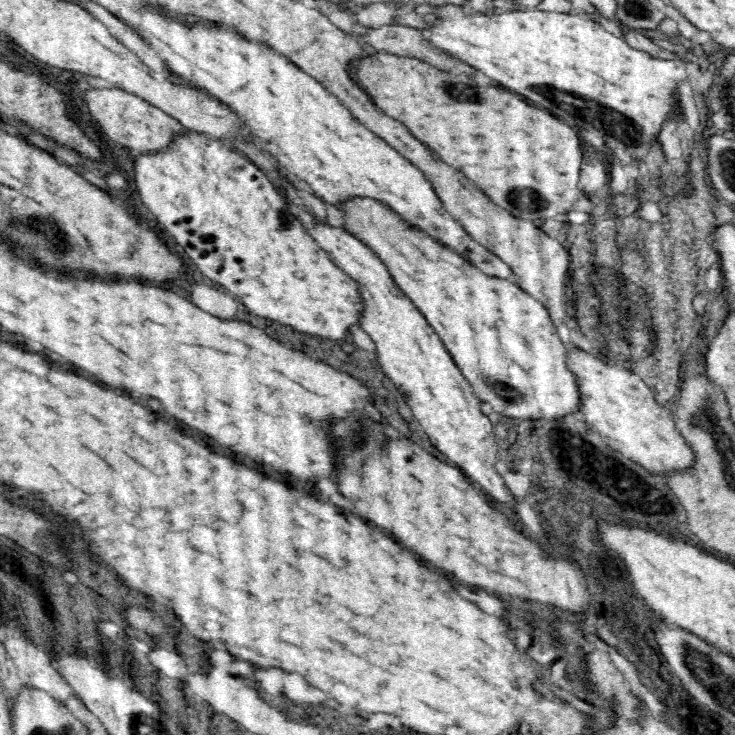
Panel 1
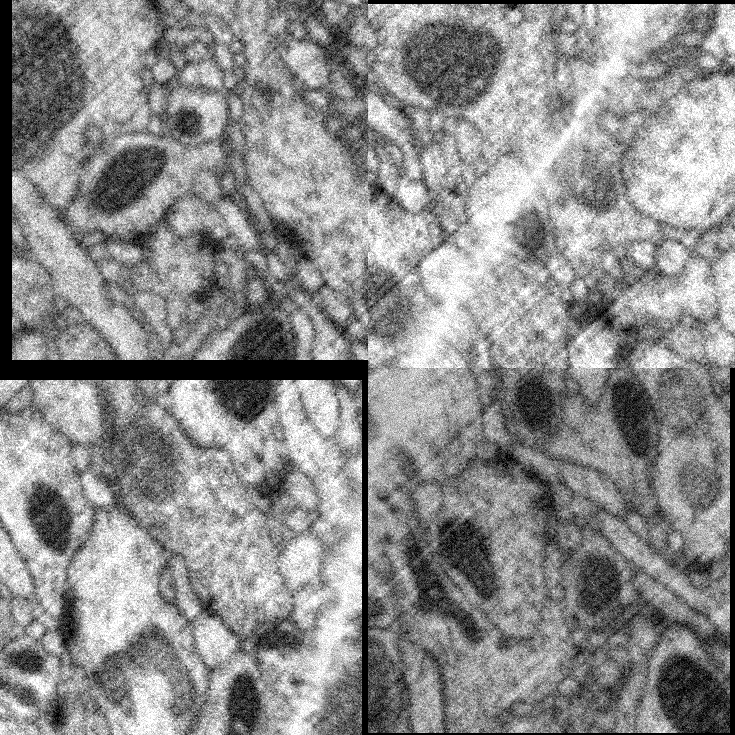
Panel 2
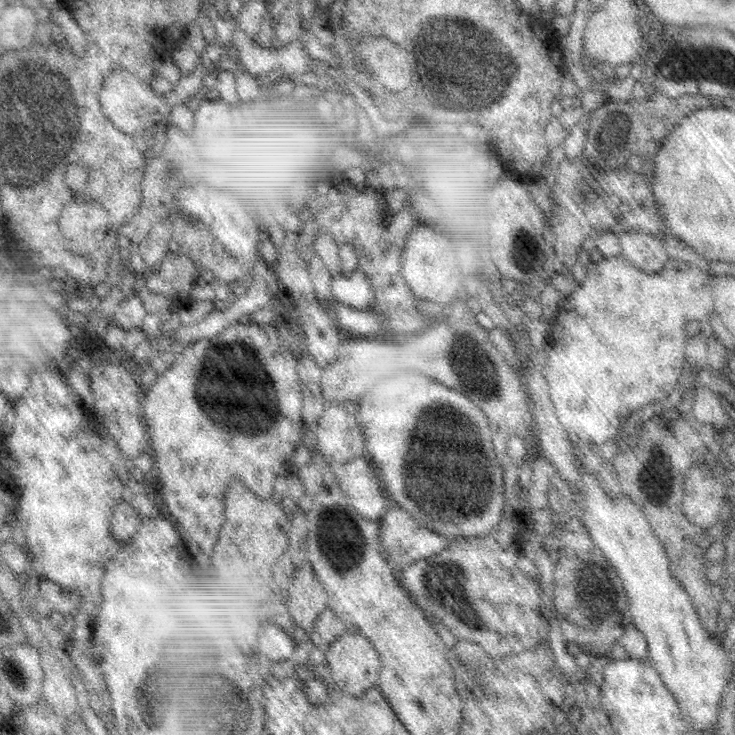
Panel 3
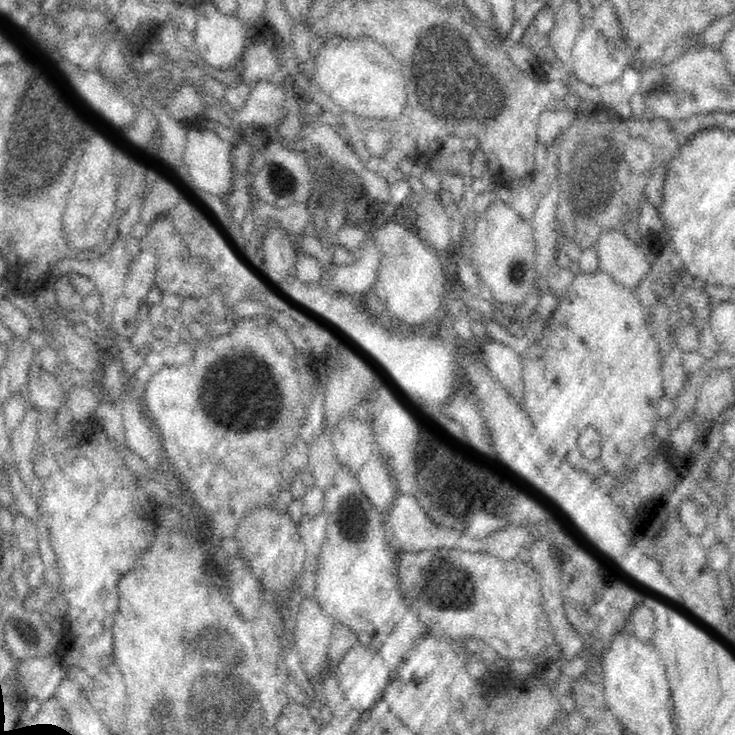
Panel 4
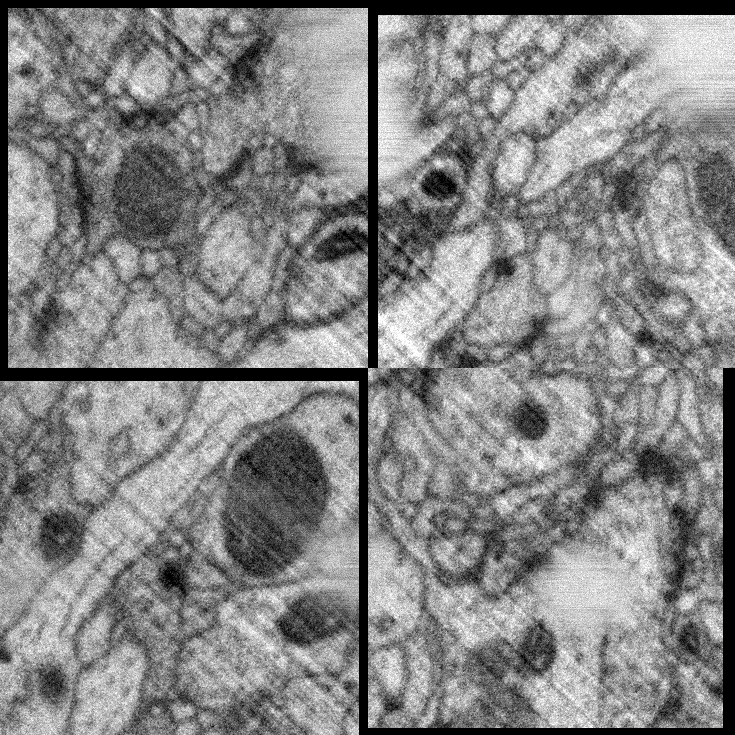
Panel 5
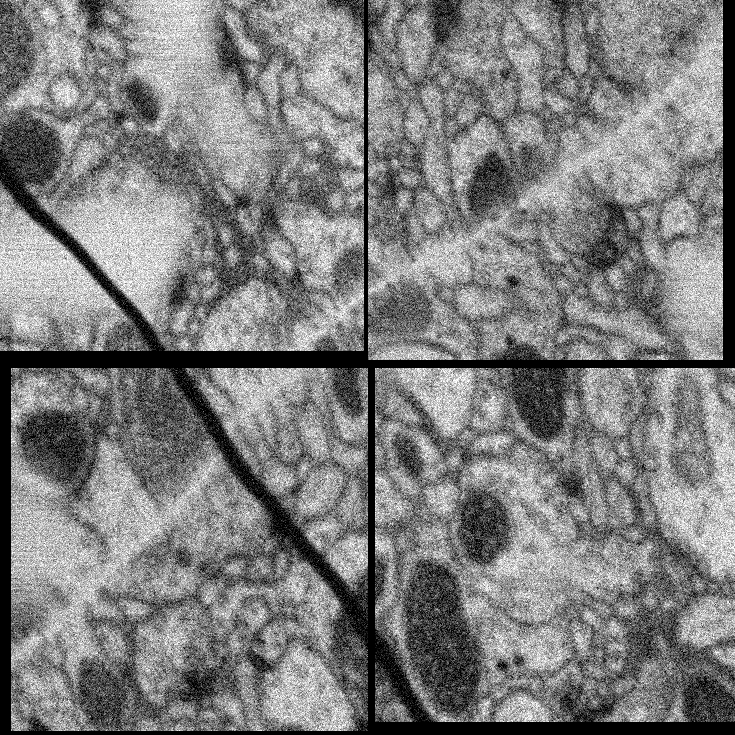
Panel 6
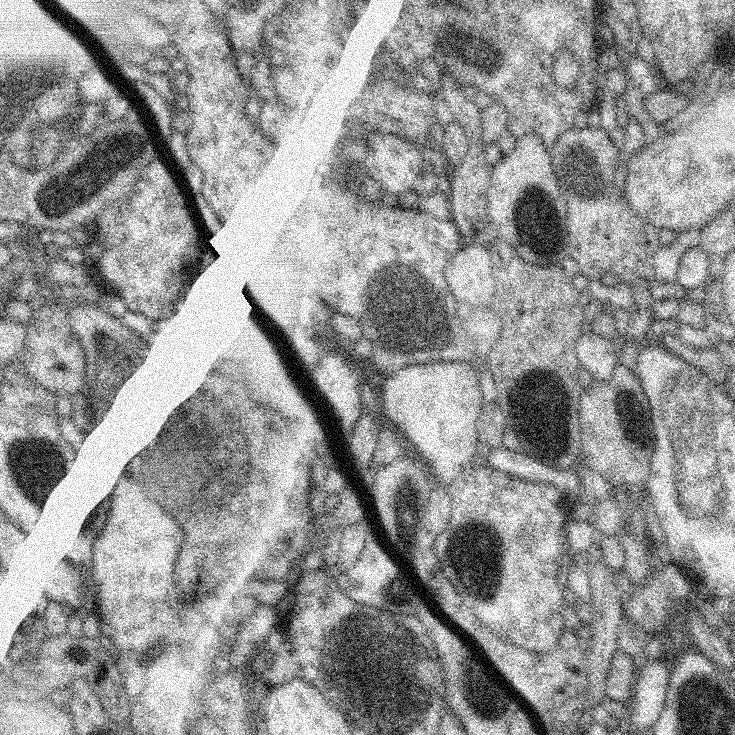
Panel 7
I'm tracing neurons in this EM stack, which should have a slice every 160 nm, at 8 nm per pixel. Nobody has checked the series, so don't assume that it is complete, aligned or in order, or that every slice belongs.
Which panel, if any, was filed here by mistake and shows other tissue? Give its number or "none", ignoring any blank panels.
1

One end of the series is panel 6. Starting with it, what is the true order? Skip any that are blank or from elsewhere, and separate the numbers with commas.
6, 7, 2, 3, 4, 5

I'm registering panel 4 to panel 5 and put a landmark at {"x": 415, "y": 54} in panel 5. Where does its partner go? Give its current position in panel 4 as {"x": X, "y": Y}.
{"x": 317, "y": 53}

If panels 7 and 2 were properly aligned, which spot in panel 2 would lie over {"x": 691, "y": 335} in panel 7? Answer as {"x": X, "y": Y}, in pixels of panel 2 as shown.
{"x": 686, "y": 330}

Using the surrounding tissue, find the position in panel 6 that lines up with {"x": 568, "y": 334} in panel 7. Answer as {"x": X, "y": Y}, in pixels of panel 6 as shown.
{"x": 546, "y": 320}

